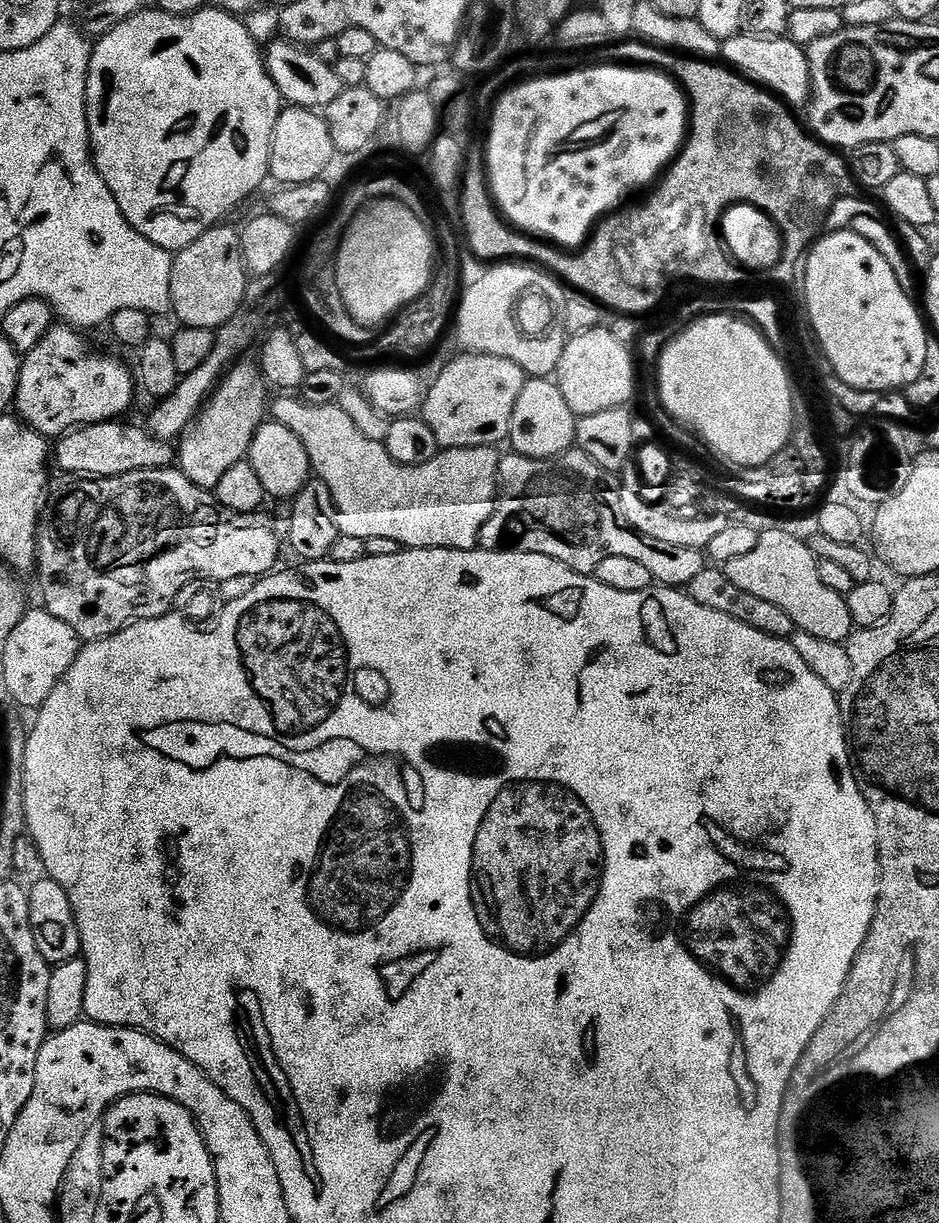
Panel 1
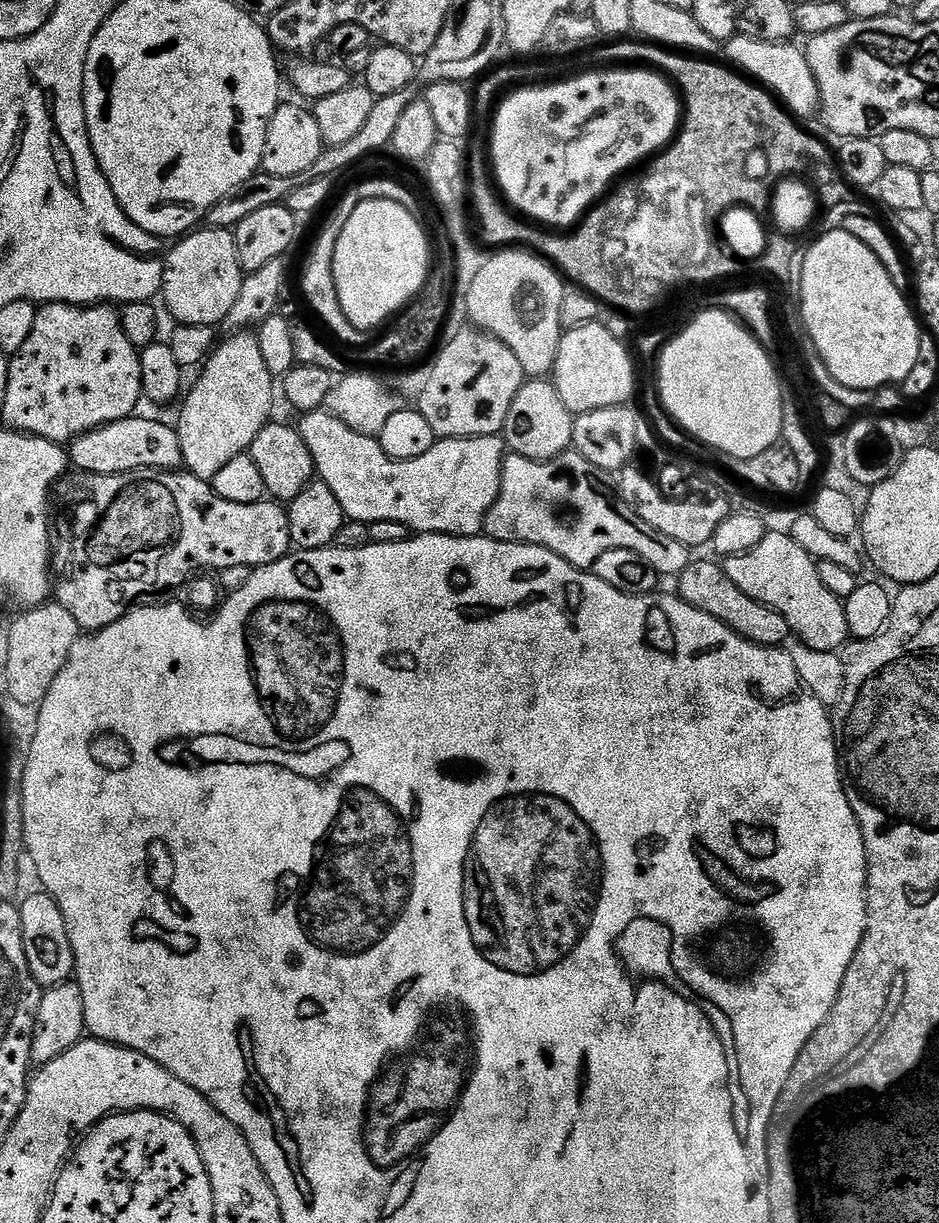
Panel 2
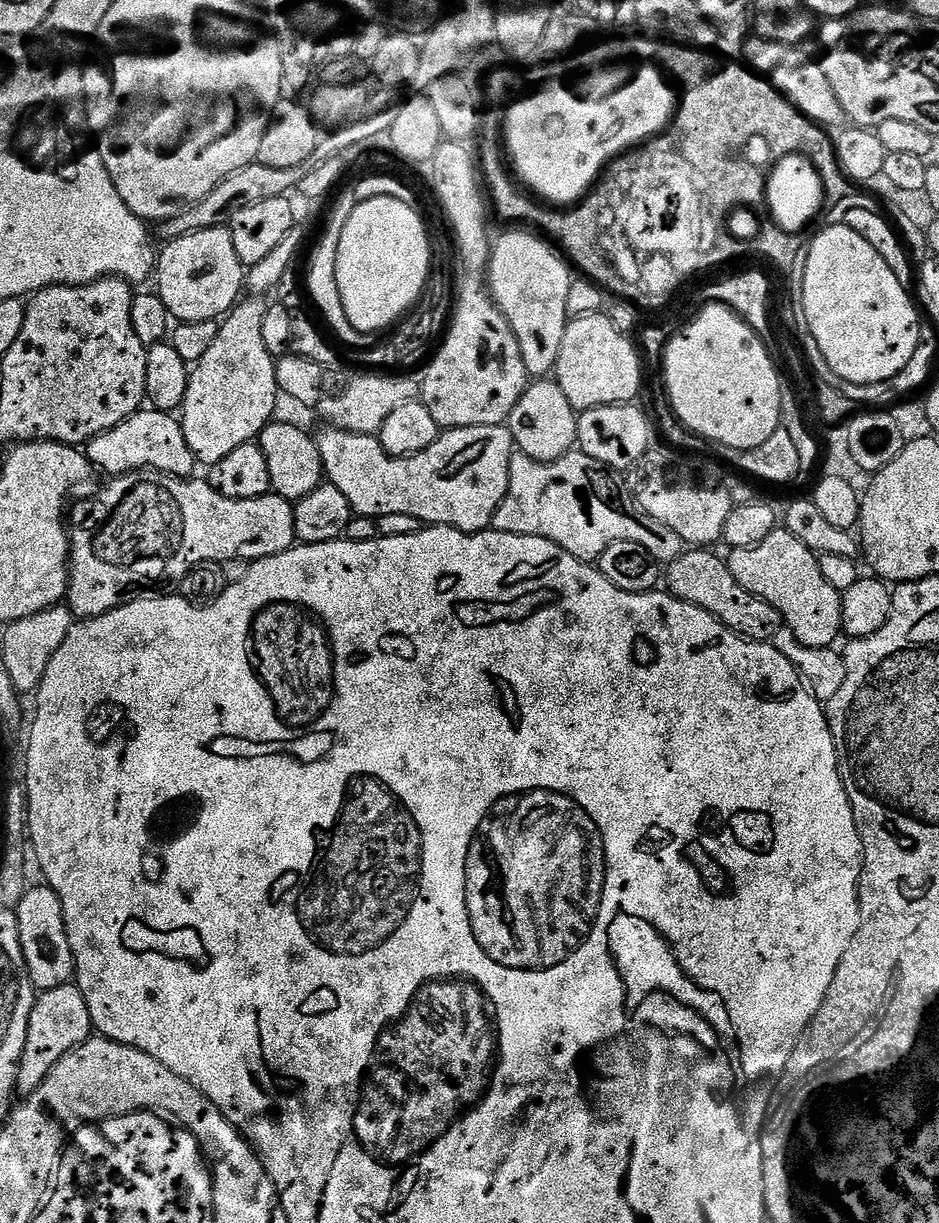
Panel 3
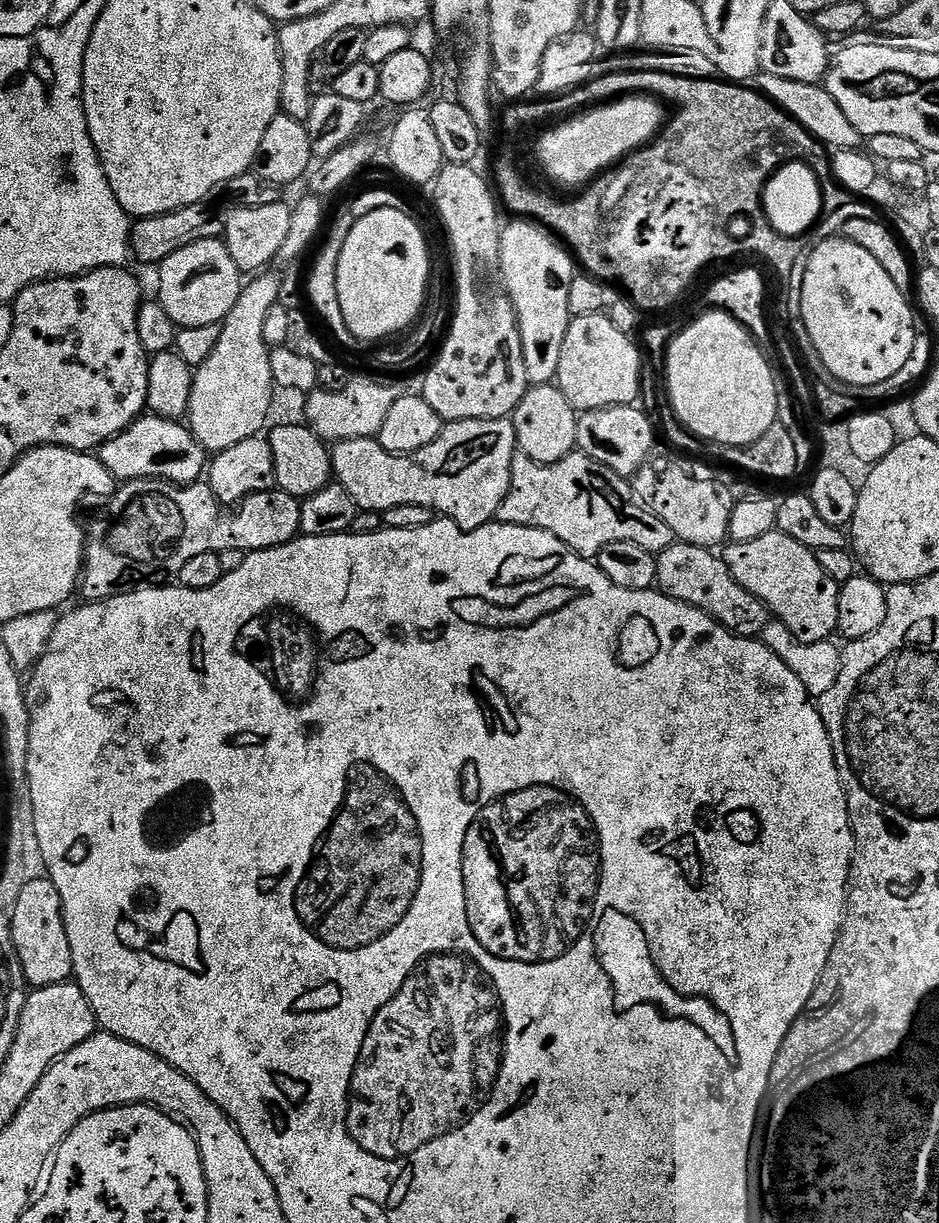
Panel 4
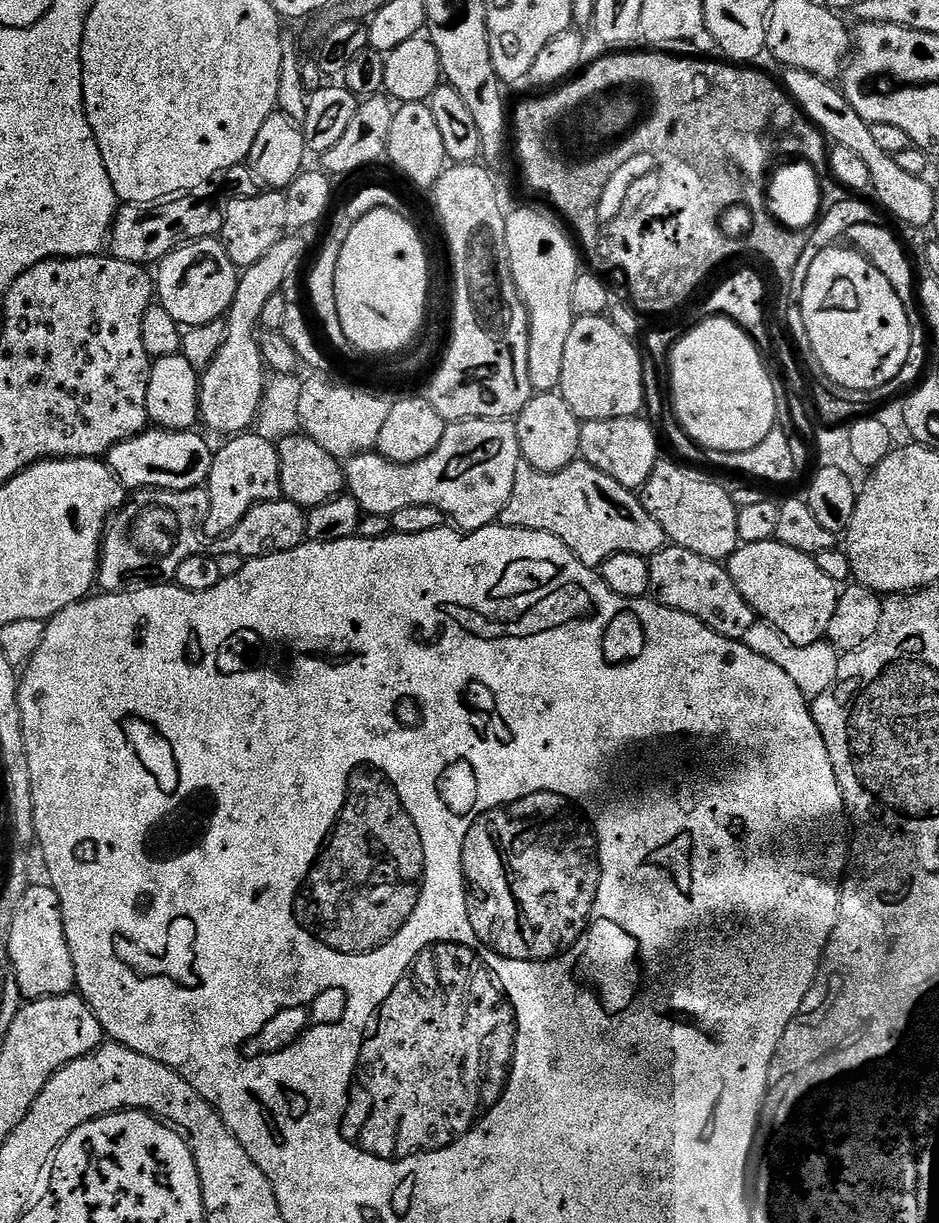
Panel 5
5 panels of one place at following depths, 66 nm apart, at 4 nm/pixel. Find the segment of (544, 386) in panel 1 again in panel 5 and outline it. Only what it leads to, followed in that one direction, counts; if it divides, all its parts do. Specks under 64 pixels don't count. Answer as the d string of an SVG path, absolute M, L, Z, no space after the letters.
M536 394L515 417L516 433L523 463L538 472L560 472L580 456L581 421L576 419L564 397L559 394Z

